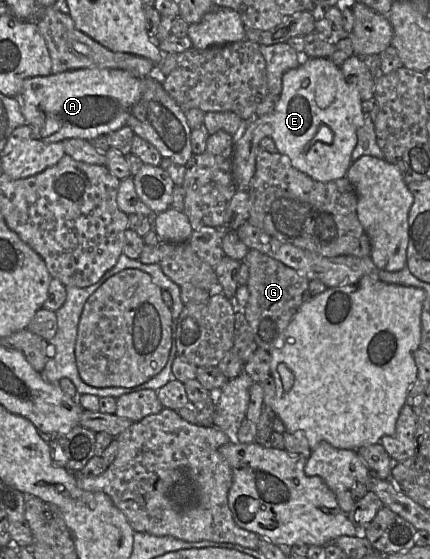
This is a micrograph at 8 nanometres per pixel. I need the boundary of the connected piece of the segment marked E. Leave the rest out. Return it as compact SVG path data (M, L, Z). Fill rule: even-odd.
M301 56L300 65L297 68L286 71L282 76L282 91L274 111L270 114L254 117L250 121L246 121L244 128L235 138L232 156L232 175L237 190L248 190L255 174L257 151L260 147L261 140L265 137L271 138L274 141L278 152L288 156L294 168L316 181L329 182L346 177L347 171L353 163L351 161L351 155L357 145L357 130L364 124L362 102L357 87L346 81L341 68L336 66L330 58L308 58ZM321 76L334 79L337 89L334 101L326 109L319 108L315 102L316 84ZM321 125L326 125L332 130L332 143L326 144L315 141L315 135Z

